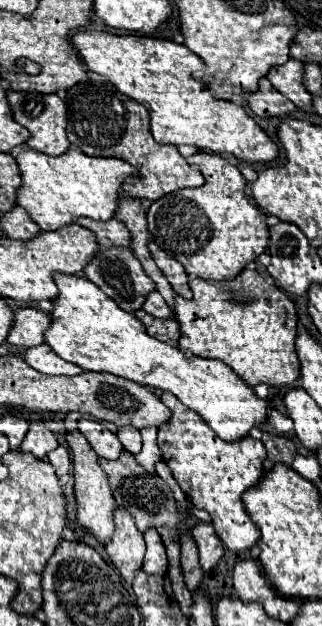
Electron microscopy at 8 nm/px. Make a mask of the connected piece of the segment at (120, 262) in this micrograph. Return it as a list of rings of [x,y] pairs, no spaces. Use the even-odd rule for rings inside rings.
[[[106,249],[96,255],[96,261],[84,269],[86,279],[90,279],[94,285],[98,285],[110,299],[116,301],[116,305],[128,313],[136,313],[142,309],[148,293],[156,289],[154,281],[144,273],[140,261],[134,257],[130,249]]]

